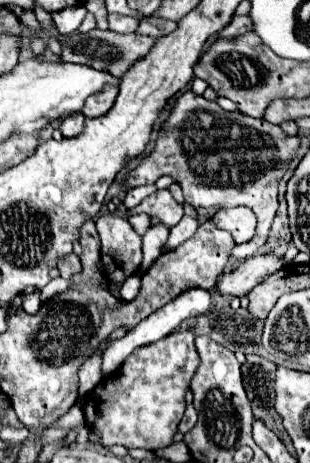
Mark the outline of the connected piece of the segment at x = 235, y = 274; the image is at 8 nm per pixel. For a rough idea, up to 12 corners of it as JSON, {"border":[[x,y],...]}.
{"border":[[257,254],[217,278],[221,296],[243,298],[271,272],[279,256]]}

